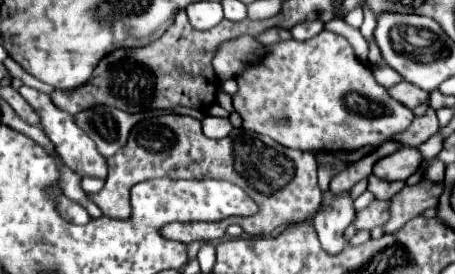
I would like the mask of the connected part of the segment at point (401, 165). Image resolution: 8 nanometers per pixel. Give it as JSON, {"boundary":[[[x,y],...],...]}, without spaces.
{"boundary":[[[400,147],[400,151],[380,159],[374,165],[374,175],[384,181],[406,181],[412,173],[420,169],[422,163],[424,163],[424,157],[418,149]]]}

